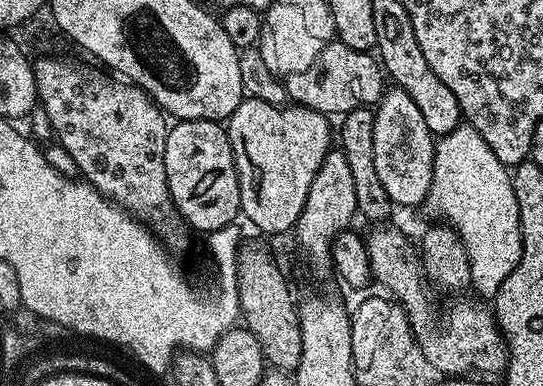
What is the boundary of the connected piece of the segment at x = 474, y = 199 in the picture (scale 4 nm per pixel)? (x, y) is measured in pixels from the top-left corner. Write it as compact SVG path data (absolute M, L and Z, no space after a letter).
M462 122L434 143L433 184L424 207L431 215L442 216L440 219L461 237L470 264L469 283L476 295L496 296L497 288L521 257L521 219L510 169L495 158L479 130Z

